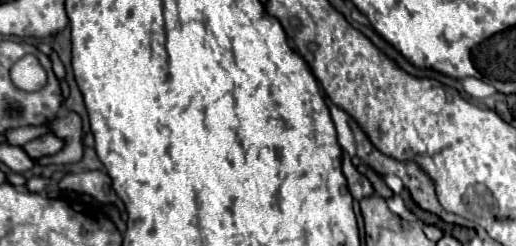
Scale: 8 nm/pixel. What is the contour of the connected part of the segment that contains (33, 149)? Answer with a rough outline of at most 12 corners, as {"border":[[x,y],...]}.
{"border":[[47,132],[25,144],[25,152],[35,160],[57,154],[63,138]]}

